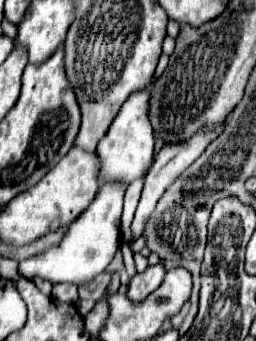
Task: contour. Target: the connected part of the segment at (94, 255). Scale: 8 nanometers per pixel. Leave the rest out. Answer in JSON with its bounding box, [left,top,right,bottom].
[18,182,126,284]

